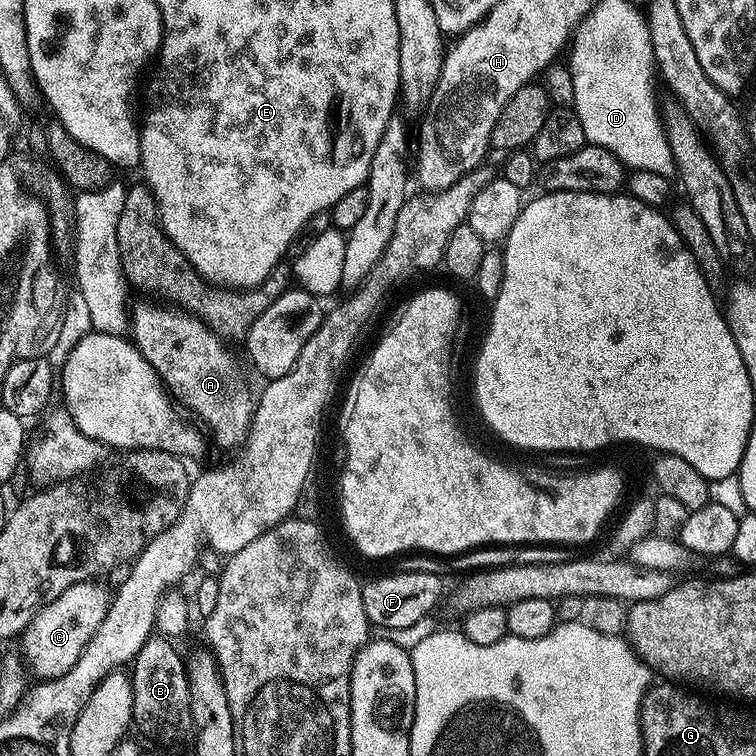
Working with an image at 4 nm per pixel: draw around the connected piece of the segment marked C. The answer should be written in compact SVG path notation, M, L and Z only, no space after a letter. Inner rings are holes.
M83 580L70 590L62 590L54 602L43 604L36 611L36 617L28 623L28 627L22 633L27 665L31 673L41 681L58 679L60 675L66 674L78 662L86 642L94 637L94 632L106 618L110 592L103 588L103 583L96 580Z

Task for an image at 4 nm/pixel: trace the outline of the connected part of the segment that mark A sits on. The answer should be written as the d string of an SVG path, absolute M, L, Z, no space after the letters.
M144 300L131 305L132 333L136 350L142 354L169 397L181 409L189 408L224 448L236 448L248 439L252 416L256 413L257 397L254 388L244 377L240 360L227 348L225 337L203 324L183 308L164 302L151 304Z

